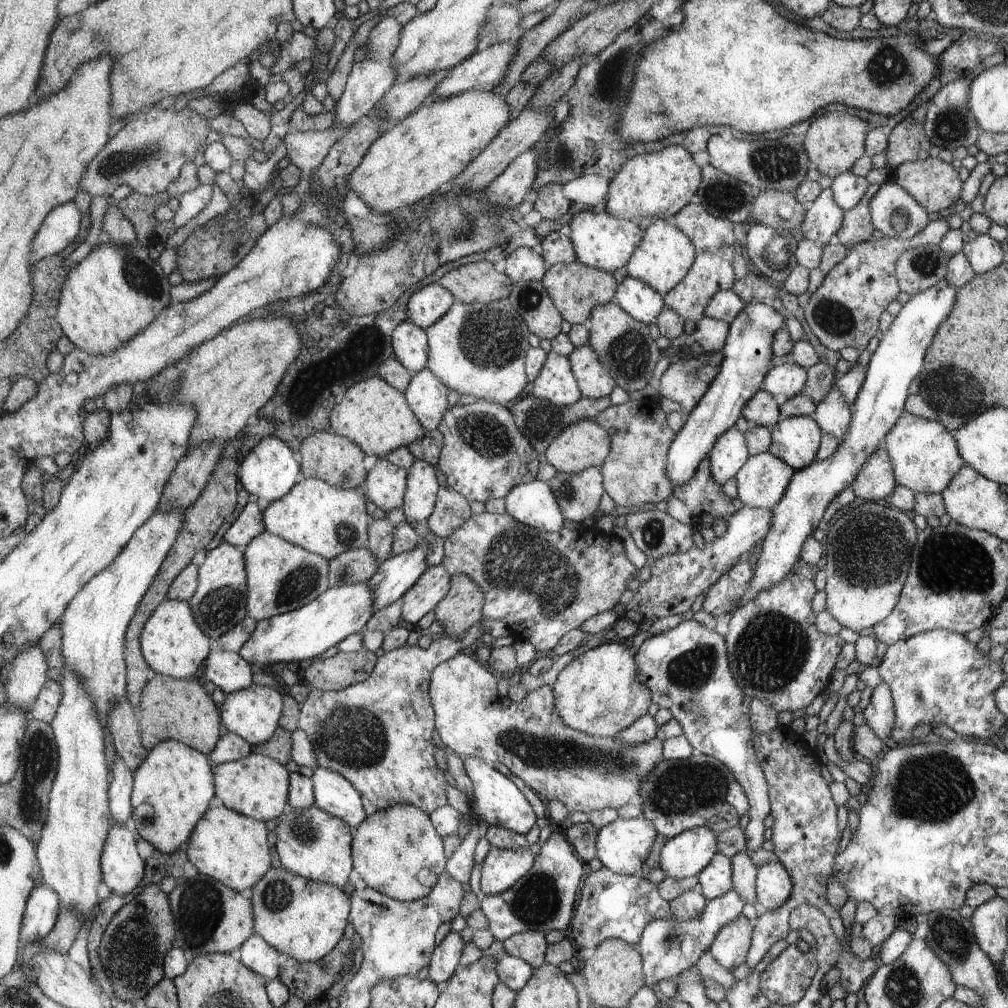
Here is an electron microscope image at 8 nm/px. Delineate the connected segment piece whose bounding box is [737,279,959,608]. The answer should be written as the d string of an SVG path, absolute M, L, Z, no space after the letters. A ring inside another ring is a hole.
M946 279L939 280L926 292L913 295L894 317L889 329L882 334L879 346L866 366L866 380L862 390L855 403L850 406L851 424L846 439L839 442L836 450L827 459L816 458L808 467L795 471L786 494L773 508L774 522L767 538L757 550L754 578L737 608L751 602L756 595L762 594L775 584L782 583L794 570L795 564L801 558L803 544L825 517L832 500L851 486L856 475L863 470L864 464L878 450L880 442L902 418L910 396L908 386L923 370L927 348L931 346L942 322L951 313L958 291Z

